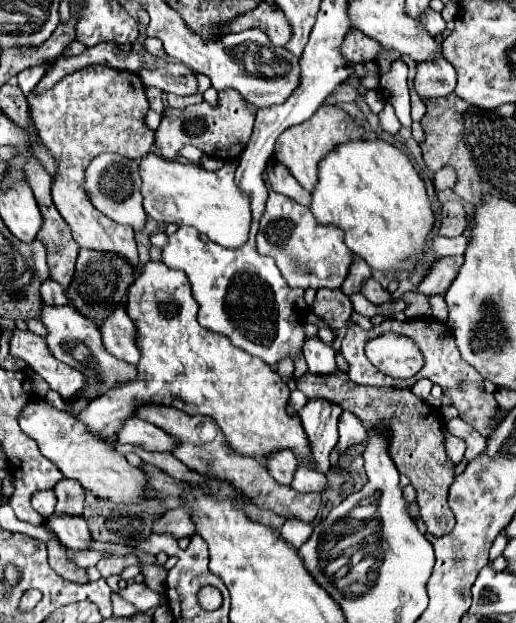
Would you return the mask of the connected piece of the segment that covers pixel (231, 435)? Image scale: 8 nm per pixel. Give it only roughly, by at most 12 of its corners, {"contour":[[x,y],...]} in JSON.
{"contour":[[148,261],[126,311],[134,379],[78,415],[116,435],[136,405],[212,417],[260,459],[310,459],[290,389],[196,321],[182,271]]}

